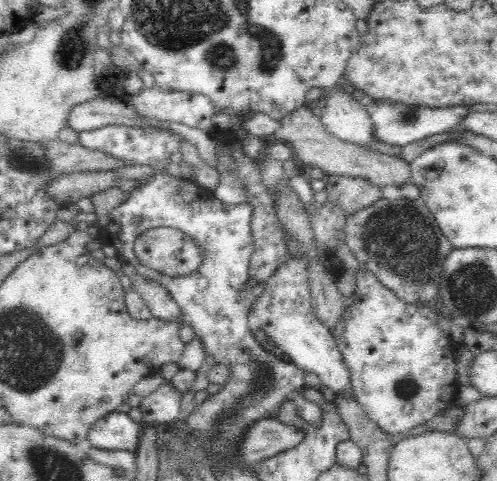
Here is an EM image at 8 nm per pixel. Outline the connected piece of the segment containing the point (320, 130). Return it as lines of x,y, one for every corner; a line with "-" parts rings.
307,107
298,108
280,120
280,128
268,141
282,141
293,147
298,158
309,168
319,168
328,176
361,177
383,190
387,186
400,189
411,182
410,163
400,157
387,156
356,144
350,144
329,133

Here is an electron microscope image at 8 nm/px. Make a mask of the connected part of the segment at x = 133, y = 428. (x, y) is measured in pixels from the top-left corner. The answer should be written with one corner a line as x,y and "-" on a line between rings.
113,411
92,426
87,439
98,449
135,452
140,434
140,423
136,423
128,413

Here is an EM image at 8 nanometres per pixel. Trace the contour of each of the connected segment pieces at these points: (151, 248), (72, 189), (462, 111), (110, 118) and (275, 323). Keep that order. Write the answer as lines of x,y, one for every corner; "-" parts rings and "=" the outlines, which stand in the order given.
170,227
145,230
135,241
135,256
148,268
168,277
183,277
202,264
203,250
184,231
=
114,170
66,174
54,179
46,193
56,201
76,203
82,197
116,187
120,180
=
372,102
365,110
374,125
374,139
390,146
400,147
409,146
410,143
416,143
435,134
450,132
454,128
462,128
462,120
470,114
464,105
451,105
442,108
426,108
424,106
409,108
401,102
396,102
396,104
383,102
378,107
375,102
=
110,94
97,96
75,106
67,121
67,126
77,133
122,124
135,128
153,128
142,116
138,115
131,102
118,96
110,96
=
306,250
302,259
284,260
284,264
276,268
271,278
262,283
264,292
252,304
251,310
258,316
260,329
265,332
266,337
274,342
274,347
288,355
291,363
302,370
317,374
322,385
333,390
336,395
342,398
349,395
352,397
350,371
344,364
336,339
332,337
330,329
316,317
312,308
307,261

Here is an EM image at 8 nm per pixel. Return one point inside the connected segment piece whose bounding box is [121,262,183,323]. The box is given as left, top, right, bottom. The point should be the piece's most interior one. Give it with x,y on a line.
162,305

